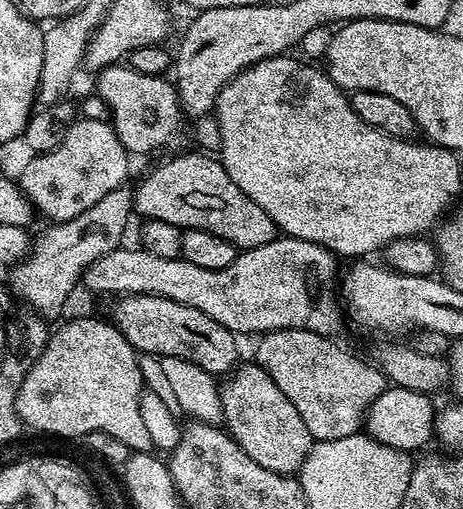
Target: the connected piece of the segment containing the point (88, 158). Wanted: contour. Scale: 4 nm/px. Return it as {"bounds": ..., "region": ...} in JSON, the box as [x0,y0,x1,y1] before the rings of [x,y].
{"bounds":[17,117,129,223],"region":[[[80,117],[71,125],[69,132],[65,132],[65,140],[61,140],[61,144],[57,144],[57,148],[44,154],[31,156],[31,159],[24,164],[23,171],[17,174],[17,181],[32,207],[38,213],[40,210],[48,218],[46,220],[48,223],[68,222],[81,216],[81,212],[93,208],[93,204],[97,204],[101,200],[101,196],[108,195],[109,192],[113,192],[118,186],[122,186],[128,181],[127,159],[129,159],[129,153],[118,138],[110,121],[102,122]]]}

